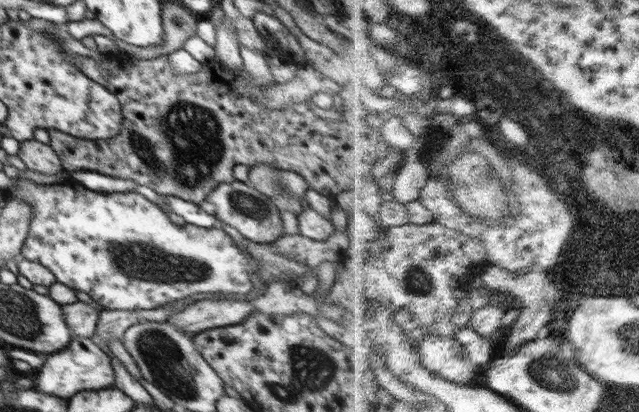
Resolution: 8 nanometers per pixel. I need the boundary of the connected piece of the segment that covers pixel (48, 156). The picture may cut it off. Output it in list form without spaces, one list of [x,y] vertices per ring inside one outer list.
[[[32,138],[20,141],[20,150],[17,155],[28,169],[42,174],[54,175],[64,170],[54,148]]]

